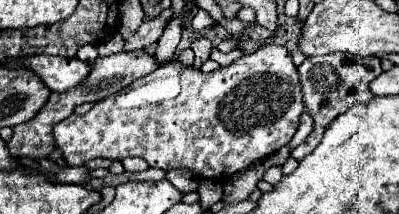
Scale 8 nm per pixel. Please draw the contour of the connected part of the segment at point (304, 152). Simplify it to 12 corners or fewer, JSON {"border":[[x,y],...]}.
{"border":[[336,52],[298,66],[314,130],[292,158],[320,144],[326,126],[358,102],[380,60]]}

